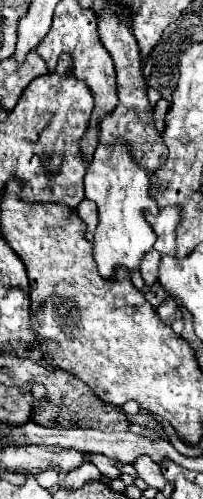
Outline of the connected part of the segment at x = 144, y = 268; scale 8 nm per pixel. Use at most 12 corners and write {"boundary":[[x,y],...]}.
{"boundary":[[149,250],[139,264],[139,274],[147,286],[157,280],[159,254]]}

